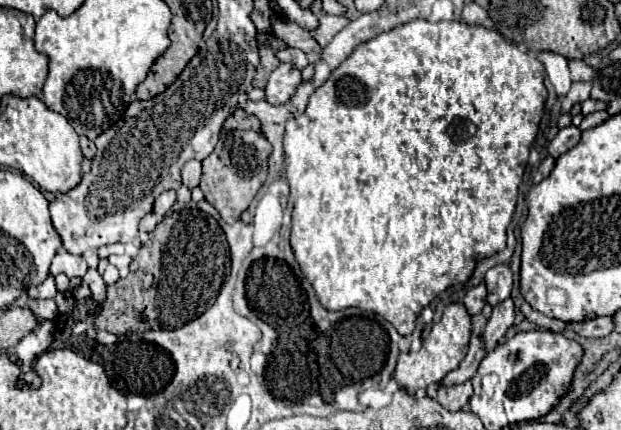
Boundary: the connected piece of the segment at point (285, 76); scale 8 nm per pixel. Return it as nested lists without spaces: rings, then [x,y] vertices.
[[[282,63],[278,65],[270,79],[268,79],[268,85],[264,87],[264,93],[266,93],[266,101],[270,105],[284,105],[292,99],[292,95],[296,93],[296,87],[300,85],[300,71],[288,63]]]

